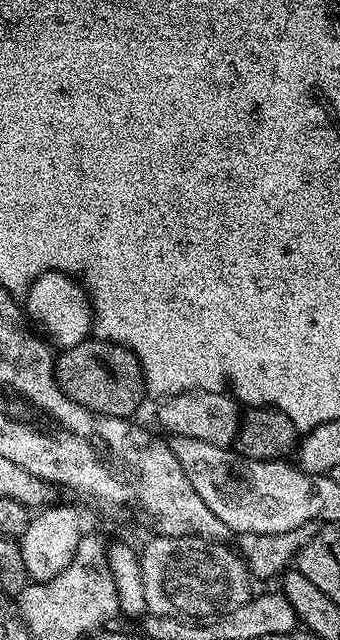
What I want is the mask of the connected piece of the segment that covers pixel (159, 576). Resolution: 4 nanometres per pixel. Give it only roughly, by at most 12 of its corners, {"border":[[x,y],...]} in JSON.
{"border":[[150,536],[143,595],[155,617],[198,622],[251,596],[236,552]]}

